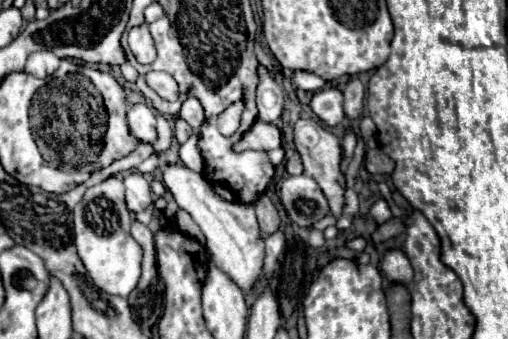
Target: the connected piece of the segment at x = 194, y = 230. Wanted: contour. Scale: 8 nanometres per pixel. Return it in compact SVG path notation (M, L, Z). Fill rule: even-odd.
M178 211L178 213L176 213L176 221L174 221L174 225L176 225L180 231L184 231L186 235L190 235L190 237L198 239L200 243L204 243L204 237L202 237L202 233L200 233L200 227L192 221L192 217L190 217L188 213Z

